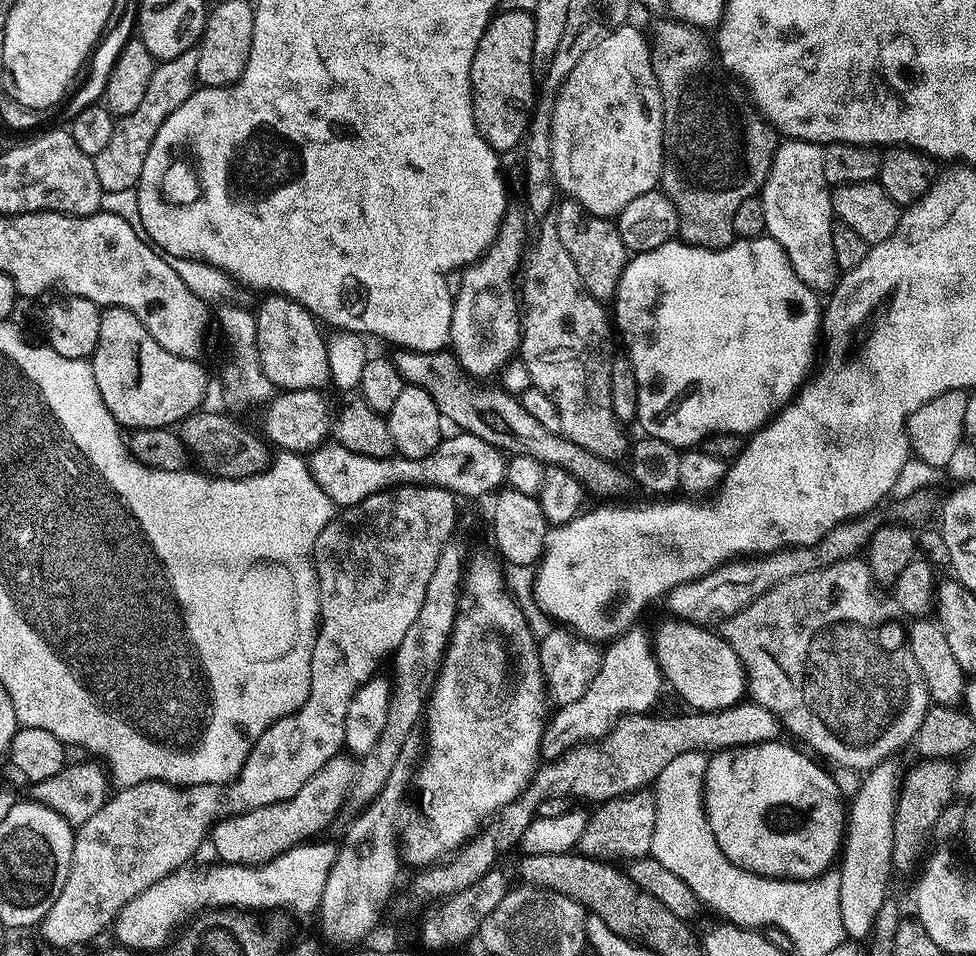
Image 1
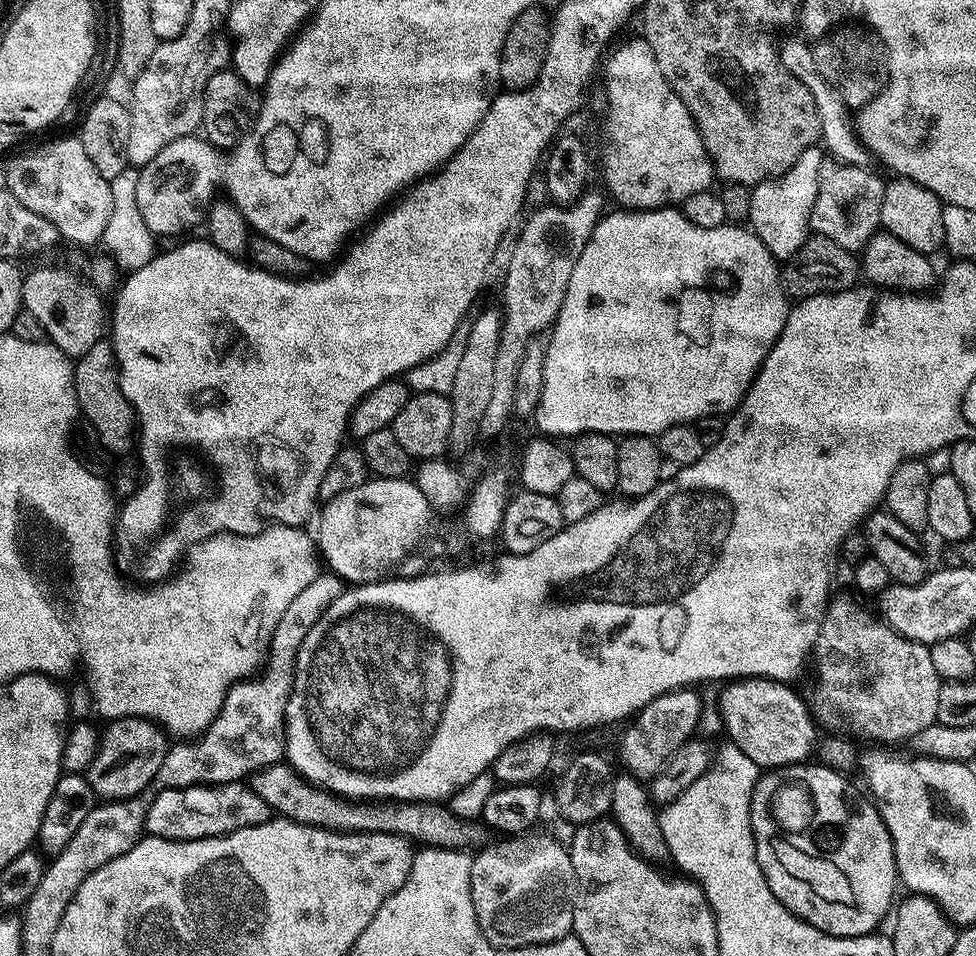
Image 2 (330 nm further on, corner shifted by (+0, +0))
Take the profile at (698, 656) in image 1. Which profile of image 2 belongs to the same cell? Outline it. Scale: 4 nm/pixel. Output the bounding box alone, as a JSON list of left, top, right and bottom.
[720,678,818,770]

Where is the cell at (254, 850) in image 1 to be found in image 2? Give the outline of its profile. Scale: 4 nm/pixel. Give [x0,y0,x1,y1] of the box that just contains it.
[145,781,273,840]

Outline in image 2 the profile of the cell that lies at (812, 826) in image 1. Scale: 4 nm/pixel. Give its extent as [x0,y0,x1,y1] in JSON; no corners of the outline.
[750,762,898,938]

